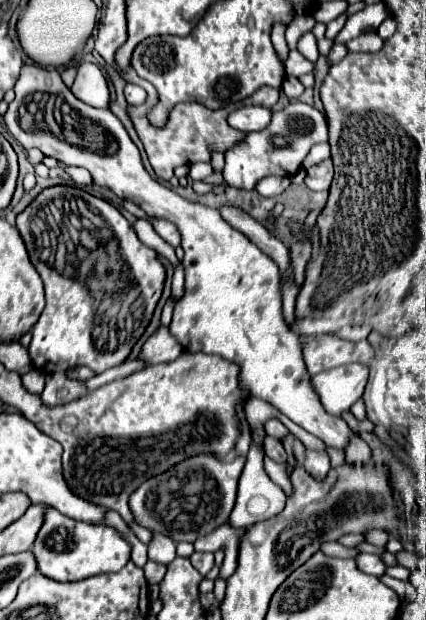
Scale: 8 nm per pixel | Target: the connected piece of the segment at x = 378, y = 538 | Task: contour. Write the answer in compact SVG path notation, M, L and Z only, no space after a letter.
M379 529L369 531L365 537L367 537L369 543L373 543L373 545L377 545L377 547L381 547L381 549L383 549L383 547L387 545L387 541L389 541L389 535L387 535L385 531L379 531Z

